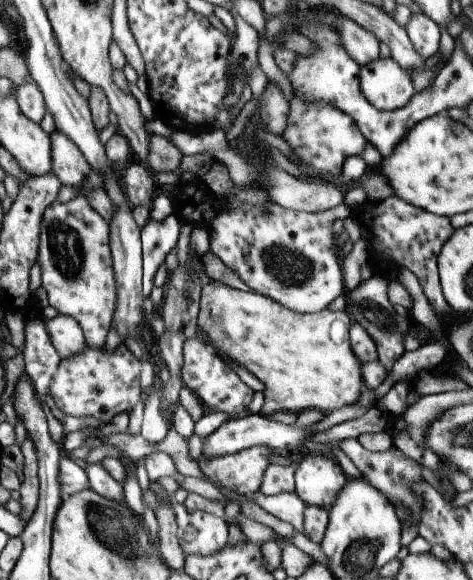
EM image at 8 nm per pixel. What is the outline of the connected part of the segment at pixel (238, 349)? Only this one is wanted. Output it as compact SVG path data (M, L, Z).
M210 280L200 285L196 326L217 356L244 368L263 384L264 401L258 413L263 416L279 410L296 414L305 409L317 409L327 414L358 400L364 386L360 361L350 349L350 325L351 320L343 310L331 312L323 309L299 314L266 296L231 288L219 281Z

